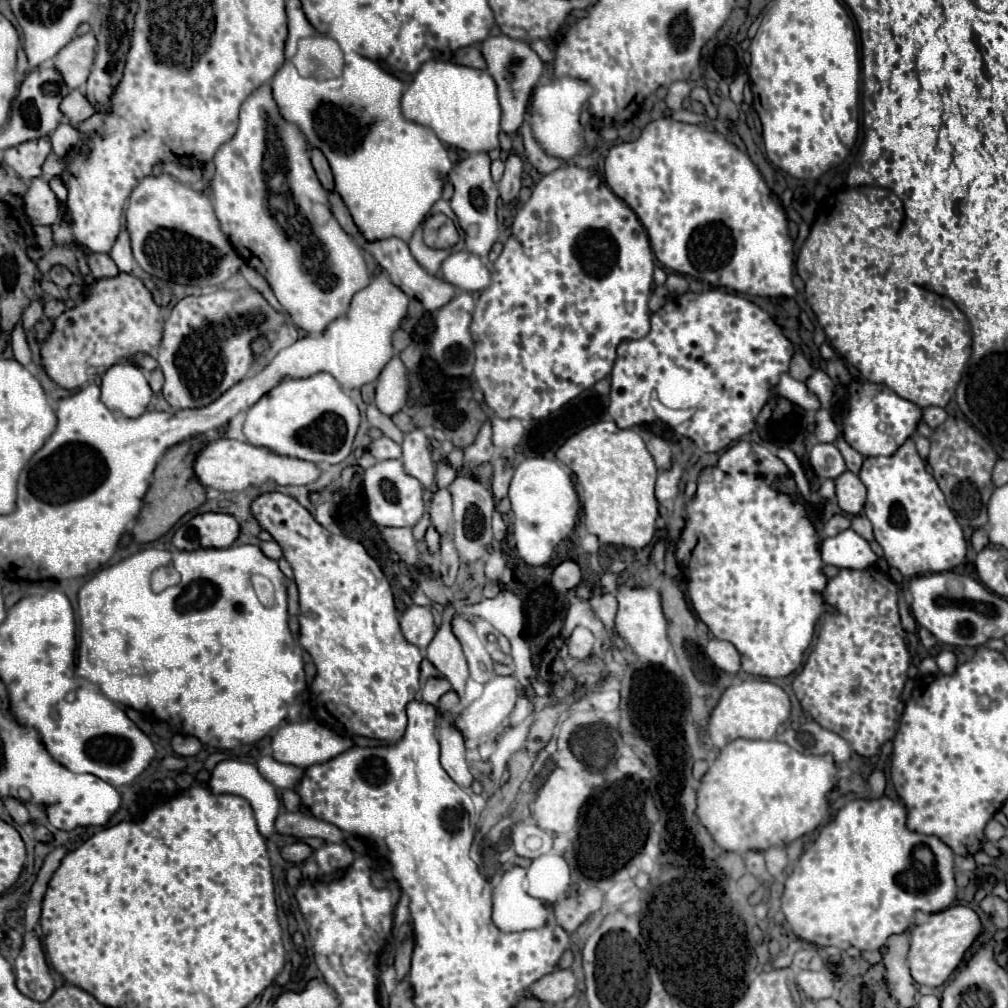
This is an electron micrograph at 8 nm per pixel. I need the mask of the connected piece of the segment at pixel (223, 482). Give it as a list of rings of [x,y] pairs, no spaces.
[[[219,438],[209,442],[195,460],[195,474],[205,488],[215,488],[221,492],[247,490],[253,486],[261,486],[265,482],[273,482],[279,486],[307,486],[313,484],[321,476],[319,464],[297,460],[291,456],[277,456],[269,448],[253,446],[249,442],[237,442],[229,438]]]

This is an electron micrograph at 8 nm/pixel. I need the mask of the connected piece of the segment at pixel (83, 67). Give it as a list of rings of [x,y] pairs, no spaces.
[[[87,32],[83,36],[73,38],[55,56],[55,68],[61,72],[69,88],[79,88],[85,84],[95,60],[95,52],[97,52],[97,40],[93,40],[93,34]]]

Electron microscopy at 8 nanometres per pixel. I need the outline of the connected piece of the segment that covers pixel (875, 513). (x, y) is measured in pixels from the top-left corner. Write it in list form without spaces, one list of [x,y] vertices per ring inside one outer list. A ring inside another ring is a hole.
[[[913,438],[893,456],[865,458],[859,478],[867,488],[863,512],[873,524],[875,540],[883,548],[889,566],[907,578],[915,578],[931,572],[947,572],[965,563],[967,540],[963,528],[957,524],[957,518],[945,502],[945,494],[919,456]]]

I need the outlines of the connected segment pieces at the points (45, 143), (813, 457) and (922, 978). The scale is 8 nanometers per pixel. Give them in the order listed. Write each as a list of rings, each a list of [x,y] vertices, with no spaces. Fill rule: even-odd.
[[[43,136],[5,150],[3,164],[13,168],[21,178],[41,178],[43,162],[51,154],[51,138]]]
[[[833,442],[813,444],[809,450],[809,460],[811,460],[811,466],[813,466],[815,474],[819,476],[819,480],[827,480],[827,478],[835,480],[839,474],[843,474],[847,470],[843,456]]]
[[[951,906],[937,914],[917,914],[911,926],[911,948],[909,948],[909,968],[917,984],[941,986],[961,964],[965,952],[981,936],[983,926],[977,912],[969,906]]]

